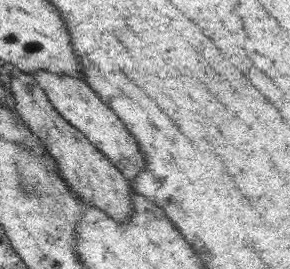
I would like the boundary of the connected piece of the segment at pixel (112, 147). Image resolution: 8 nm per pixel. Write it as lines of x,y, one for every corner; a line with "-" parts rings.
36,70
32,75
49,97
54,109
69,124
80,130
95,148
107,155
127,180
131,181
141,174
145,162
143,162
143,154
137,146
137,140
127,132
123,122
115,116
111,107
97,96
84,78
53,73
49,70

